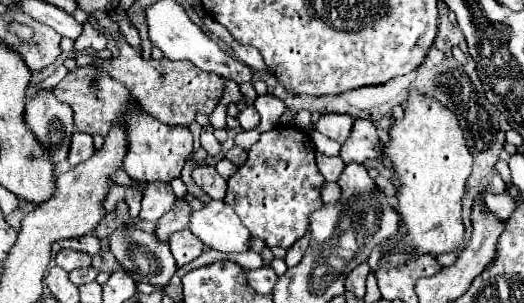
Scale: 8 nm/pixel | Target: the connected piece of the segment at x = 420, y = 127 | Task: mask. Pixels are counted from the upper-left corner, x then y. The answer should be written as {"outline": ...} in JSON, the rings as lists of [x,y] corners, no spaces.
{"outline":[[[412,92],[404,110],[404,120],[390,126],[390,142],[382,144],[386,158],[394,162],[400,180],[396,210],[402,216],[406,234],[402,244],[412,244],[416,252],[442,254],[464,246],[462,196],[472,172],[472,154],[464,144],[458,118],[438,100]]]}

